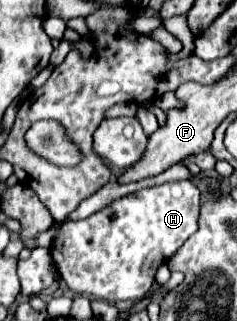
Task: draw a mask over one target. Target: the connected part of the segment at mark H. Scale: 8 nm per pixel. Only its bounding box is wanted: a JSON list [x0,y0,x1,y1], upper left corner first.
[51,181,199,301]

